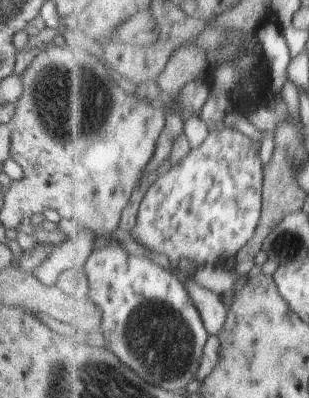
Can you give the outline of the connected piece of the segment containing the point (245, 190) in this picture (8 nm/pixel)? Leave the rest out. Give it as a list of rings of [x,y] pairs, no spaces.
[[[219,127],[218,129],[212,129],[206,137],[206,140],[198,148],[192,149],[182,162],[173,164],[166,173],[162,171],[163,170],[160,169],[160,176],[151,184],[146,195],[141,200],[136,224],[130,230],[130,236],[144,248],[165,254],[171,261],[171,266],[174,270],[176,270],[176,266],[178,266],[178,261],[182,262],[184,259],[189,259],[190,261],[193,261],[194,264],[223,264],[228,259],[236,257],[238,251],[242,250],[242,248],[252,240],[258,225],[261,222],[261,212],[263,211],[264,203],[265,167],[262,164],[262,158],[260,158],[260,143],[236,129]]]

